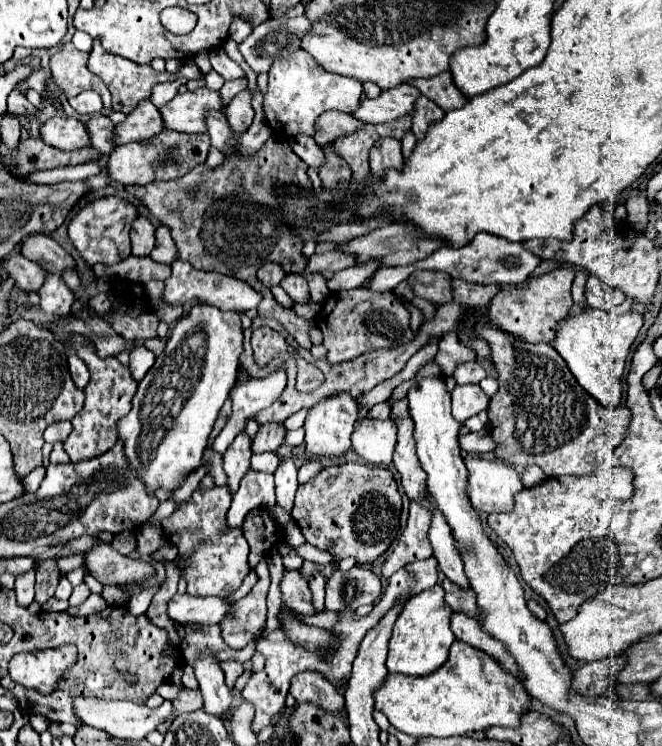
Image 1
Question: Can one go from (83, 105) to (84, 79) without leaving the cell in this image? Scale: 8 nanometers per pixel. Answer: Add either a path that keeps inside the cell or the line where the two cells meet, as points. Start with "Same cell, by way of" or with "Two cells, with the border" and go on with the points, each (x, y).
Two cells, with the border (68, 99), (76, 97), (77, 95), (79, 95), (79, 93), (82, 93), (83, 91), (91, 90), (97, 92), (101, 96), (105, 113)

